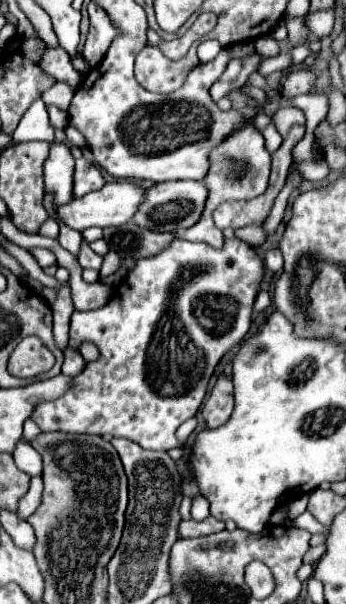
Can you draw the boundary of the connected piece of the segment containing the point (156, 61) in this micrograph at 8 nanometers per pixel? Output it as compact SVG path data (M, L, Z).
M195 43L187 57L185 59L179 59L179 61L171 61L167 59L160 49L155 47L145 47L137 59L135 59L135 77L137 81L149 89L149 91L155 91L155 93L173 93L177 91L189 71L193 71L197 67L197 45Z

